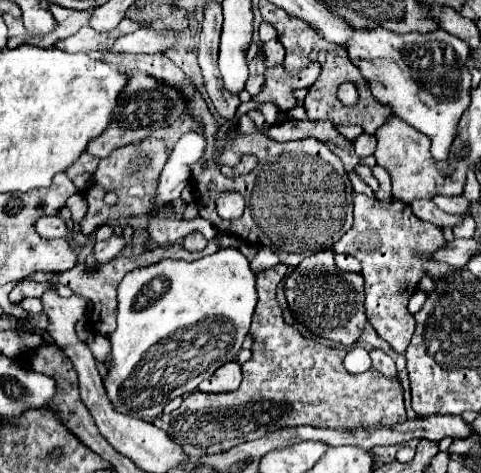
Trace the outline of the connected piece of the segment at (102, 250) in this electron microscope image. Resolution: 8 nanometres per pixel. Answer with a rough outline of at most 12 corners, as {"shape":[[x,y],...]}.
{"shape":[[113,235],[97,241],[93,249],[97,265],[117,257],[125,241]]}

